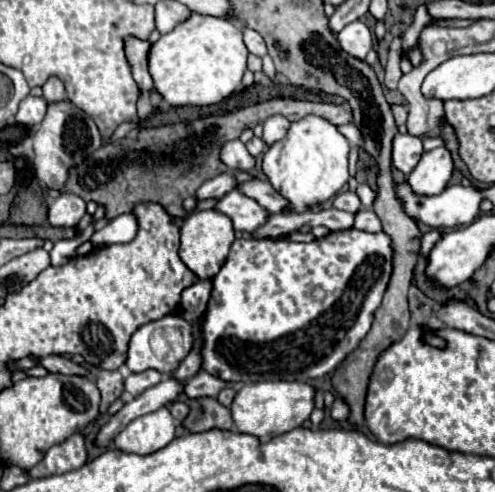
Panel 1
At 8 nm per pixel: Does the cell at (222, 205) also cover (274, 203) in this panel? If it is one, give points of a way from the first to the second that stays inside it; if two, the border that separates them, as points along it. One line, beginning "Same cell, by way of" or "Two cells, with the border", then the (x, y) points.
Two cells, with the border (235, 190), (257, 201), (270, 214)

